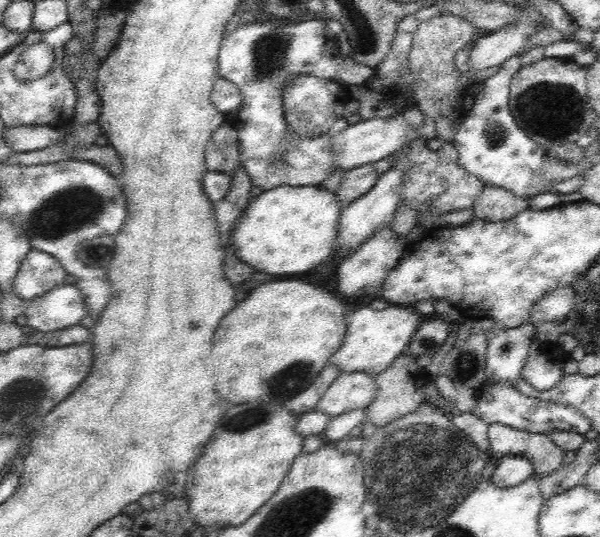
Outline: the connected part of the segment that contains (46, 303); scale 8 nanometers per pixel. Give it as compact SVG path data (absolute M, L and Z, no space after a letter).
M64 284L31 299L25 304L23 313L34 333L69 328L88 315L81 291L76 286Z

